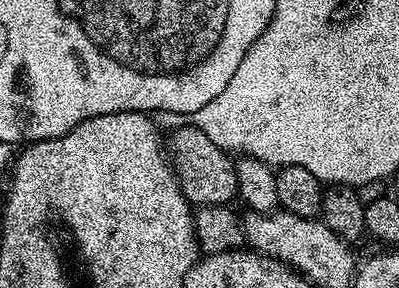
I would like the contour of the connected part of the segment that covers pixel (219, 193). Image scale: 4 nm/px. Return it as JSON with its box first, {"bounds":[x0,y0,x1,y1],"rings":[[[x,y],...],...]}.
{"bounds":[169,123,239,206],"rings":[[[190,123],[175,129],[169,137],[169,160],[179,178],[179,186],[192,206],[231,205],[239,196],[236,162],[227,150],[217,147],[205,131]]]}

